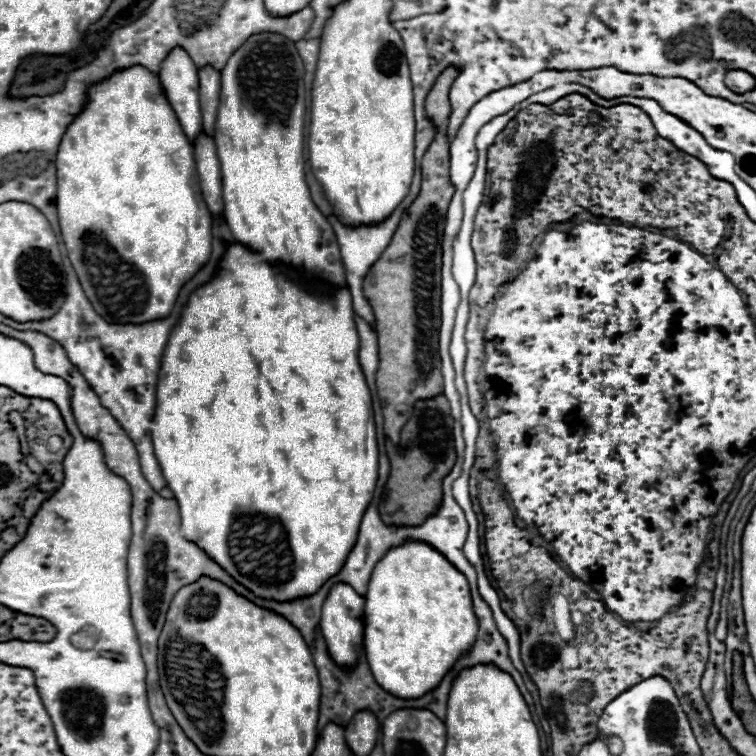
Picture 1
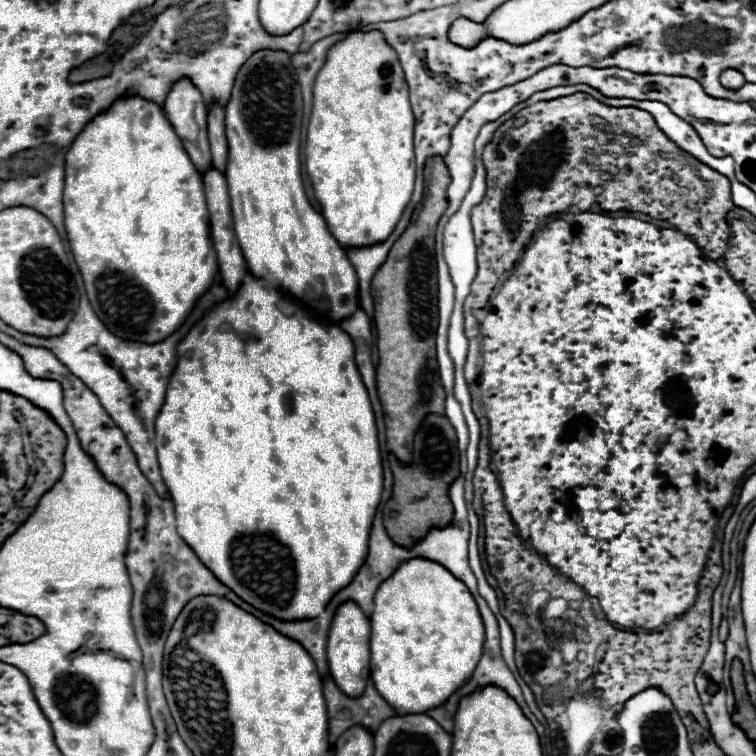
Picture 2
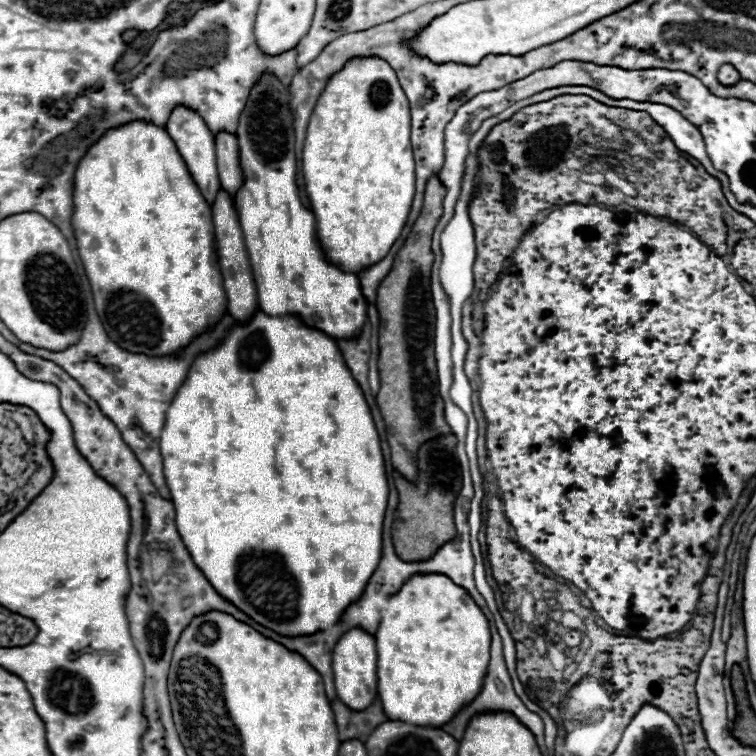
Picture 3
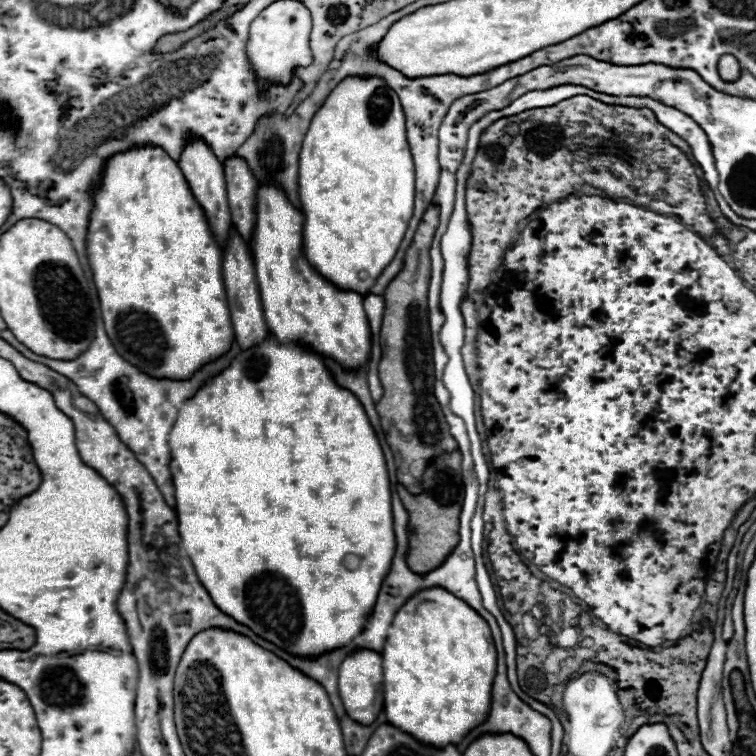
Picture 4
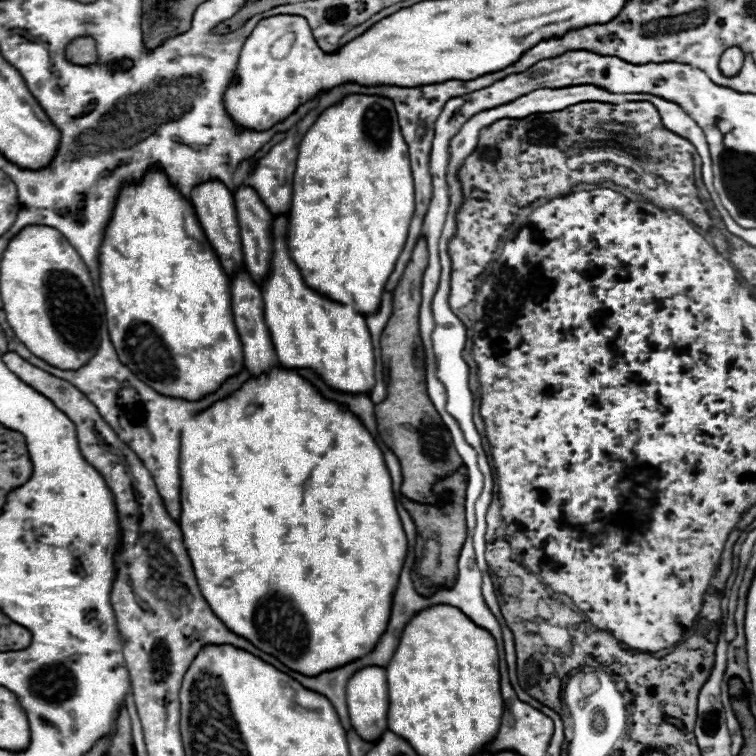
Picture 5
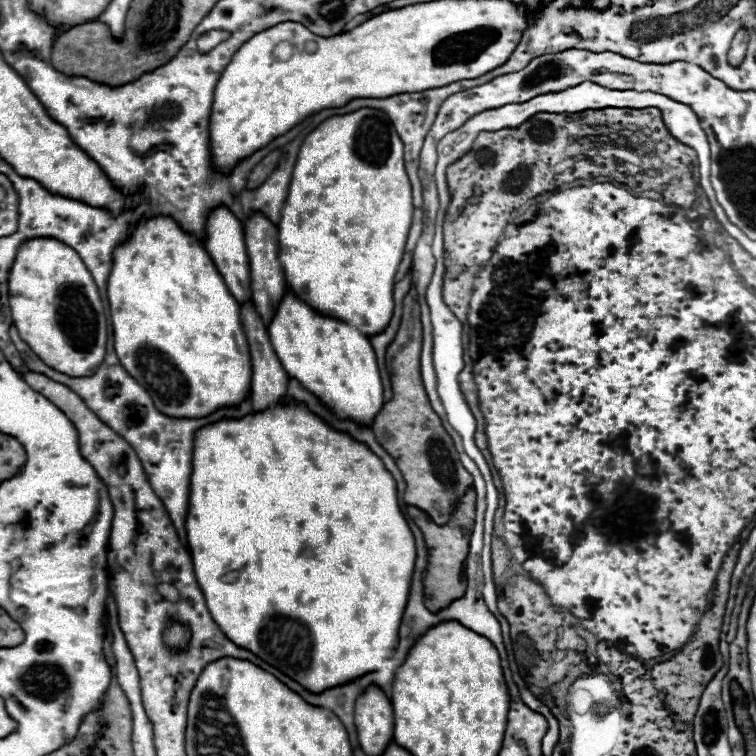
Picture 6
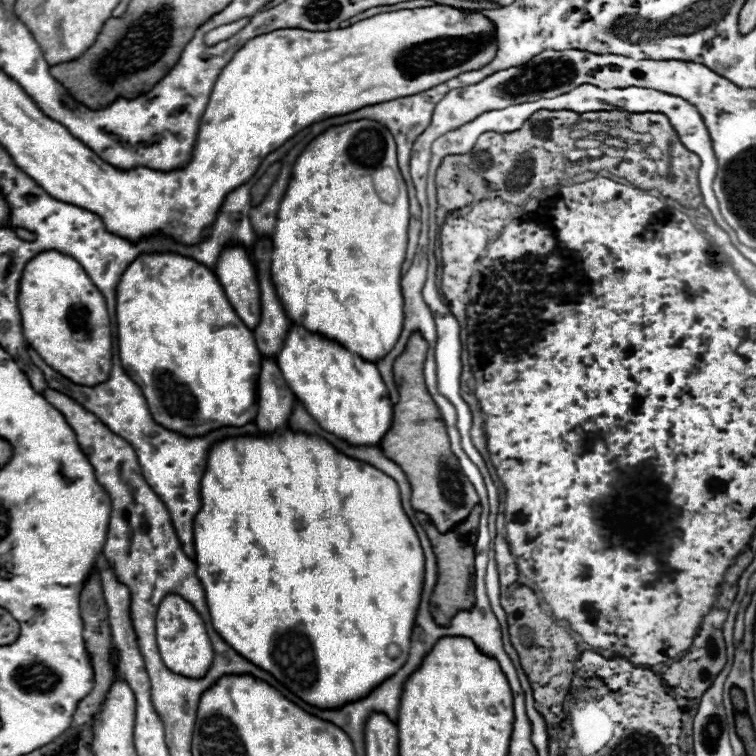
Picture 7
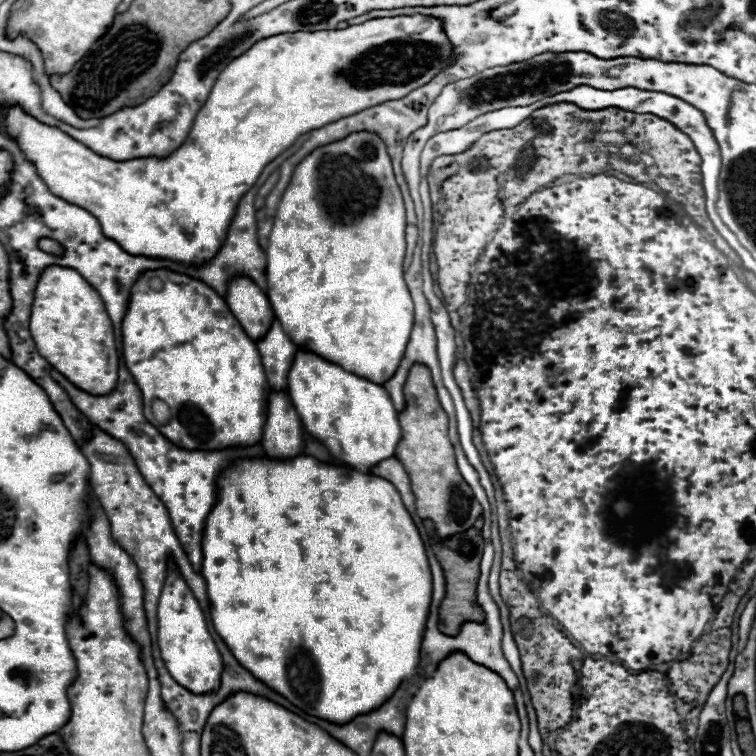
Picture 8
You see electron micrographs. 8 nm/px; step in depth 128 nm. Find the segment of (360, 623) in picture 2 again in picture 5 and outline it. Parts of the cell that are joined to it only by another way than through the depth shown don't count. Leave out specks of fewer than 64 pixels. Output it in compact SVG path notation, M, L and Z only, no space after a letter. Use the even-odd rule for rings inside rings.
M366 666L346 682L346 704L354 730L366 742L376 742L388 728L386 670Z

